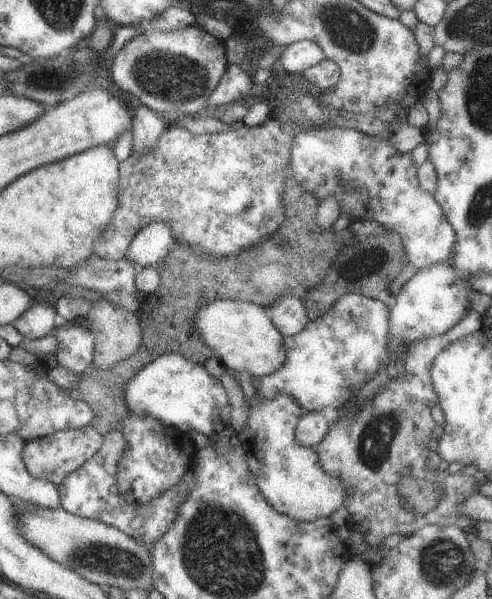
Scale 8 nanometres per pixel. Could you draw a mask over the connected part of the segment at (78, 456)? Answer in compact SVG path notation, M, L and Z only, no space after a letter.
M90 424L76 429L58 430L45 437L33 438L33 440L24 442L21 449L21 460L31 478L47 480L56 487L63 482L67 474L83 466L101 448L103 439L104 437L101 437Z

